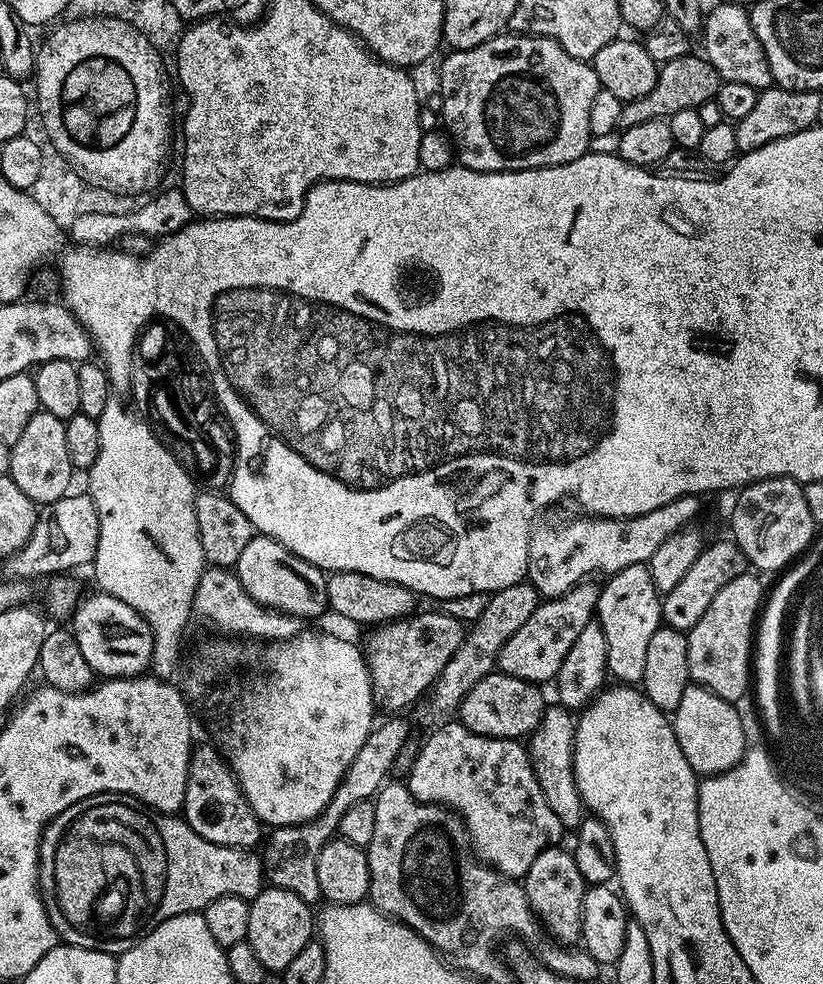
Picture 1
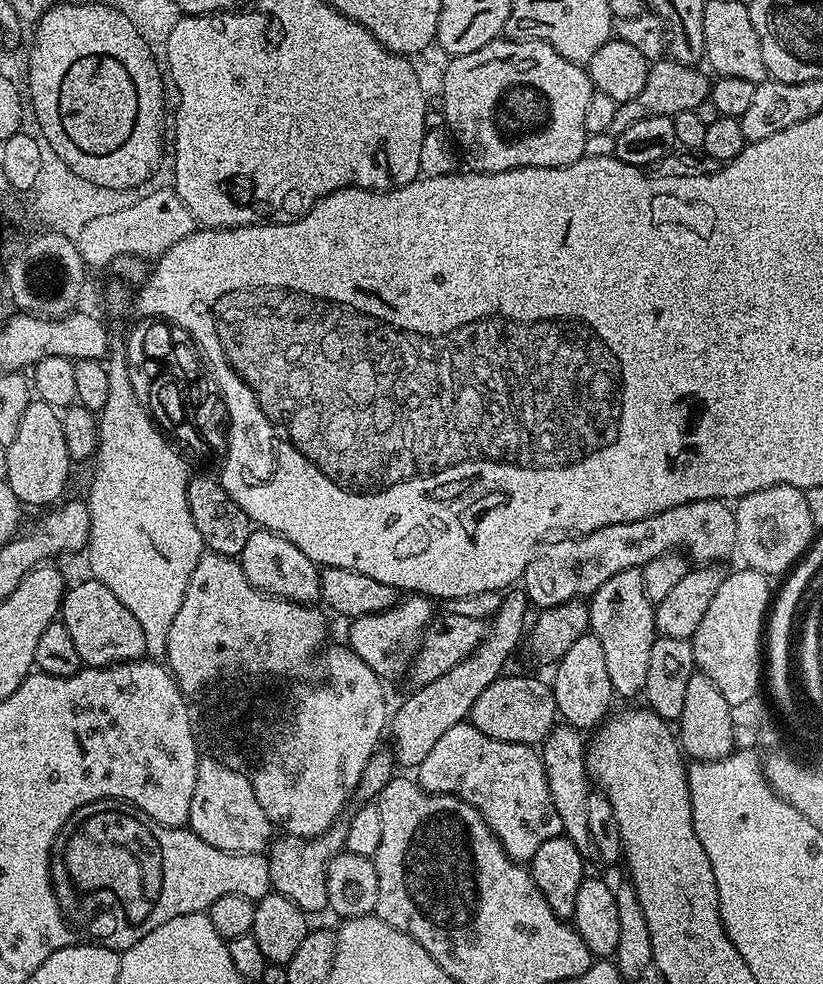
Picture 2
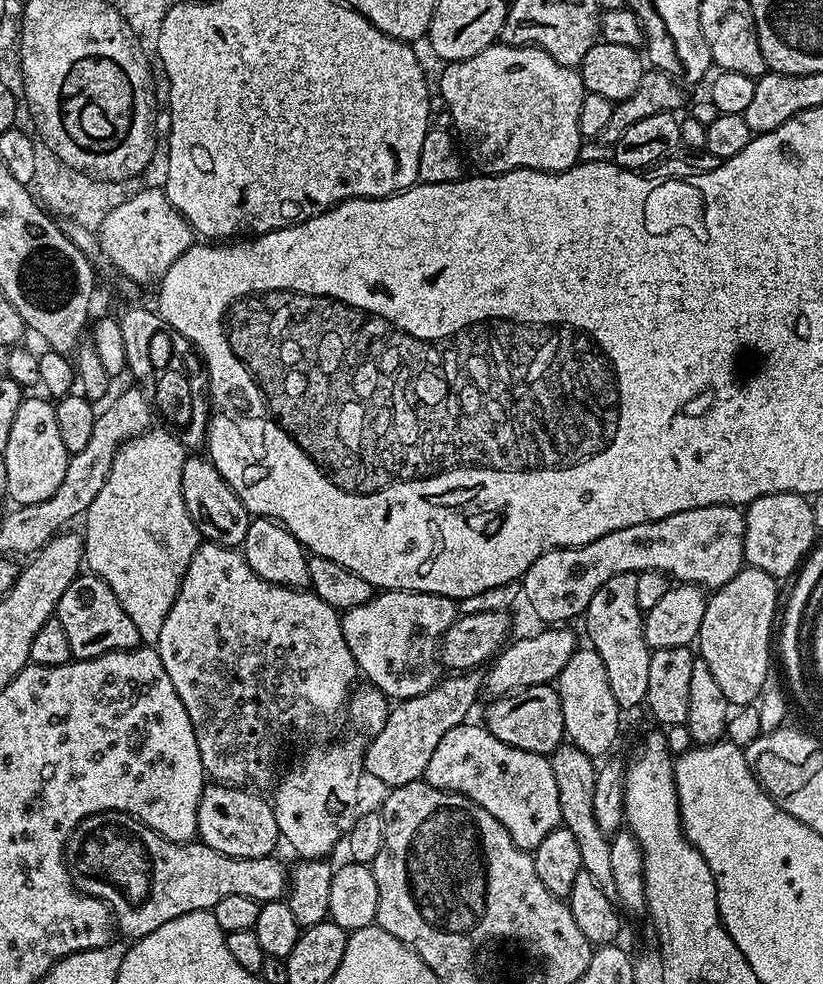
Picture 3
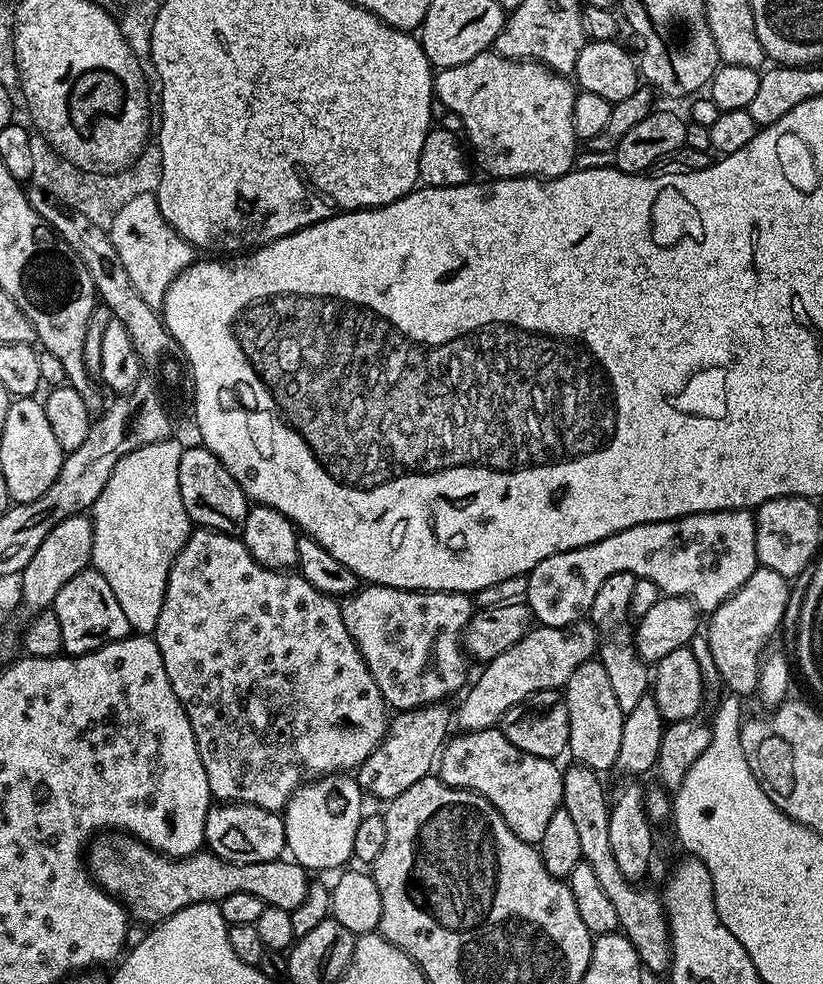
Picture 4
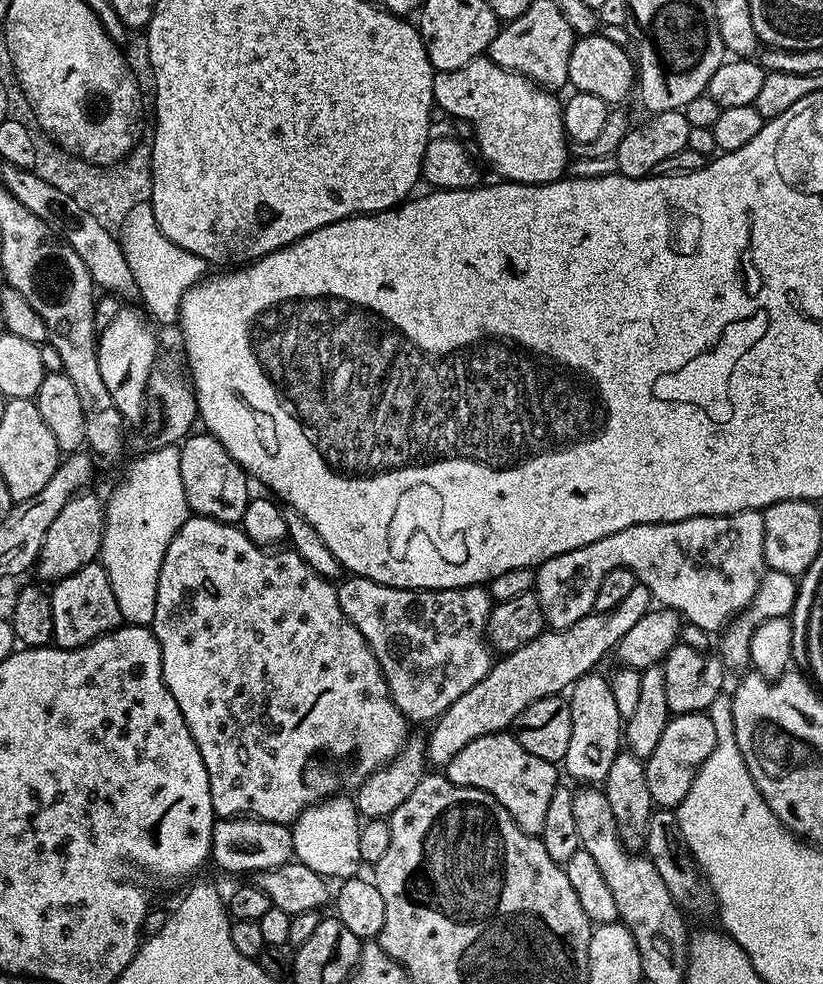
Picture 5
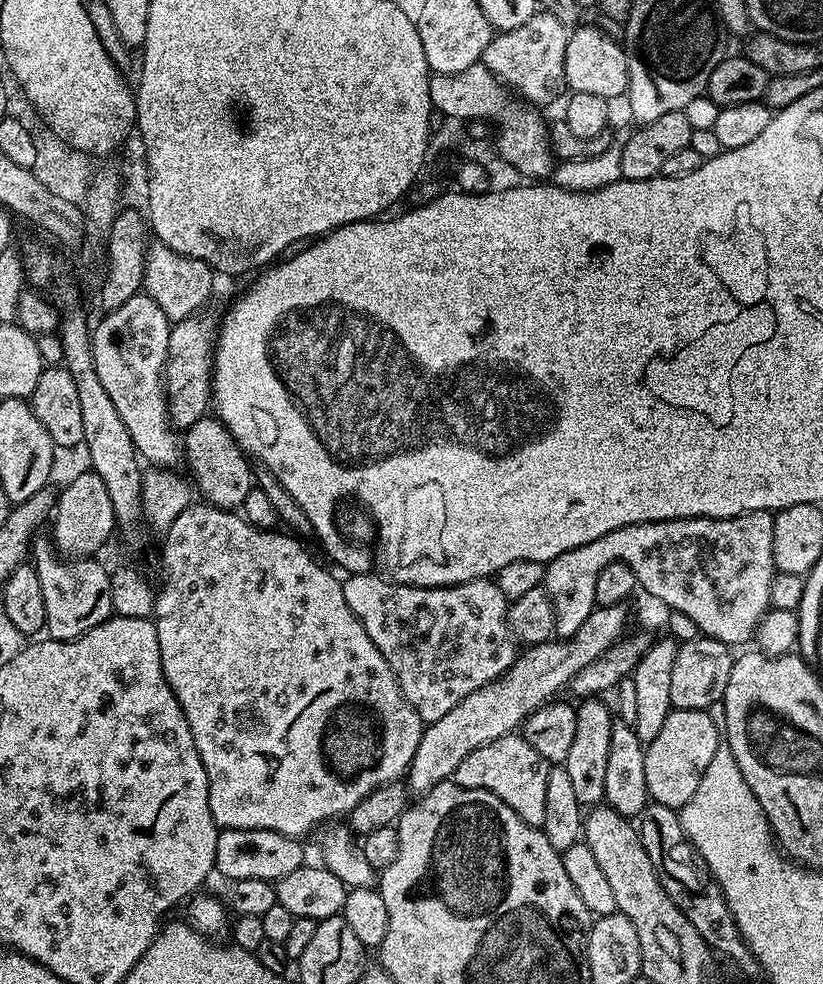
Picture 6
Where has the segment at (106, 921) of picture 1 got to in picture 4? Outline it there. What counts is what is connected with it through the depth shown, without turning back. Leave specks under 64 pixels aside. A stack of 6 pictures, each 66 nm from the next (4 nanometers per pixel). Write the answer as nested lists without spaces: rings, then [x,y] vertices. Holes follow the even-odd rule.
[[[112,830],[107,834],[97,835],[87,845],[86,867],[92,879],[104,891],[124,905],[129,917],[133,921],[141,920],[144,926],[155,926],[160,921],[178,914],[178,910],[203,900],[218,902],[222,898],[226,898],[226,894],[255,894],[257,898],[262,898],[264,905],[269,908],[292,912],[298,906],[302,906],[310,883],[309,873],[301,864],[297,864],[291,858],[281,858],[270,862],[235,864],[229,860],[220,860],[207,850],[195,852],[193,856],[173,858],[164,855],[163,852],[156,851],[155,848],[149,848],[148,845],[137,840],[135,836],[125,834],[120,830]]]

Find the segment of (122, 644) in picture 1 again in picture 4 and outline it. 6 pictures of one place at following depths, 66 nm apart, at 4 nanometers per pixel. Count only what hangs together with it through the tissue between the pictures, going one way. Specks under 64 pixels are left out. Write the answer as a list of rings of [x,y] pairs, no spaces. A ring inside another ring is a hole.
[[[91,566],[74,574],[74,578],[70,578],[70,582],[58,590],[51,611],[56,613],[58,623],[62,625],[62,646],[69,656],[93,652],[110,642],[124,640],[134,632],[118,599],[114,598],[114,590],[110,590],[106,578],[102,578],[102,574],[98,574]]]

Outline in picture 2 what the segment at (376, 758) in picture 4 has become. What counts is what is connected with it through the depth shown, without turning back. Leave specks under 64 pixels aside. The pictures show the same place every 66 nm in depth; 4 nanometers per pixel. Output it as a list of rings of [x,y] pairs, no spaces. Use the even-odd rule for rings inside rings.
[[[505,591],[501,595],[498,610],[491,616],[490,623],[487,625],[484,641],[465,660],[458,662],[458,666],[454,666],[449,672],[442,674],[442,678],[434,678],[434,682],[409,691],[410,694],[401,702],[400,709],[397,712],[395,709],[390,716],[390,736],[391,732],[393,736],[390,748],[394,753],[394,760],[397,765],[405,764],[409,770],[415,769],[422,762],[422,758],[426,758],[426,754],[430,754],[430,749],[436,745],[438,738],[442,738],[442,734],[446,734],[446,730],[450,730],[450,726],[458,726],[469,719],[474,702],[478,702],[478,694],[482,694],[482,690],[486,690],[486,686],[490,686],[490,682],[497,680],[507,669],[504,667],[507,666],[512,651],[519,646],[520,639],[523,636],[525,639],[526,629],[530,624],[528,608],[530,609],[530,601],[523,591]]]

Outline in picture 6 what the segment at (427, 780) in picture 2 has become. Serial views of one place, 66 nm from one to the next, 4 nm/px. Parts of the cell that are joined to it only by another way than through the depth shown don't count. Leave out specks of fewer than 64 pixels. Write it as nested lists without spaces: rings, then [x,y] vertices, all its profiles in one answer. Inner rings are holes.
[[[513,734],[494,738],[494,742],[486,742],[486,746],[478,746],[478,750],[470,750],[458,770],[454,770],[452,781],[463,788],[481,788],[506,802],[522,822],[540,828],[546,818],[546,778],[549,763],[526,742],[523,734]]]

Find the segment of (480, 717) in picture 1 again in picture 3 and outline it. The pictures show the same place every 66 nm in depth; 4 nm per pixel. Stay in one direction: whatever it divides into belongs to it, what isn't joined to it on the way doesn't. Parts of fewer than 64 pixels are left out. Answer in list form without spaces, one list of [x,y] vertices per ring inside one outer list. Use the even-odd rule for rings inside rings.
[[[539,684],[495,697],[484,712],[482,723],[498,742],[506,742],[518,750],[548,756],[559,744],[565,743],[560,694],[552,684]]]

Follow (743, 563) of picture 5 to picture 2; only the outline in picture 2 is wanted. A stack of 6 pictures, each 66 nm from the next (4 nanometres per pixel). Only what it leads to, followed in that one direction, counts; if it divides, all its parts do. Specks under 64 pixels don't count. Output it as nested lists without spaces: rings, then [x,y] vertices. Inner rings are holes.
[[[699,500],[662,510],[662,514],[638,522],[602,526],[602,530],[586,532],[575,538],[556,539],[541,543],[522,577],[524,595],[540,610],[591,597],[606,578],[614,578],[614,574],[622,570],[641,569],[650,558],[658,558],[667,552],[679,550],[704,566],[724,562],[720,560],[736,552],[736,514],[725,501]]]

